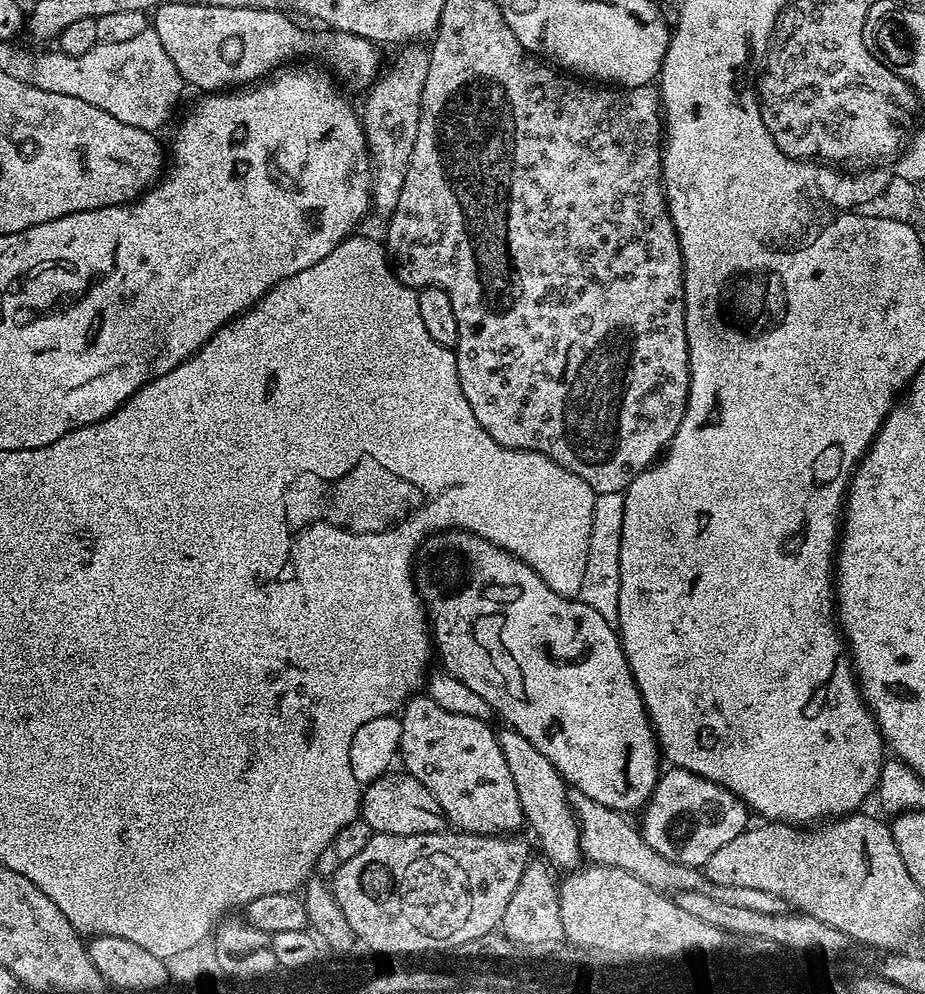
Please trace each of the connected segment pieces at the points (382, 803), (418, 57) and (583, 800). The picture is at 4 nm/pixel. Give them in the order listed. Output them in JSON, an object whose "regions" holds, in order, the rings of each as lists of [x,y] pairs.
{"regions":[[[[388,772],[367,785],[361,795],[362,820],[372,827],[373,833],[385,832],[409,836],[410,834],[434,834],[445,831],[446,821],[442,806],[420,782],[405,772]]],[[[413,42],[403,45],[399,49],[396,61],[388,73],[385,71],[367,89],[368,97],[362,107],[364,122],[364,137],[368,140],[370,149],[370,171],[372,174],[372,202],[371,207],[381,212],[384,218],[392,215],[398,206],[398,194],[402,190],[402,182],[406,182],[406,170],[410,166],[410,154],[414,154],[414,138],[418,138],[418,118],[422,110],[422,86],[426,82],[426,72],[430,70],[429,49],[423,43]]],[[[572,790],[568,794],[568,805],[576,816],[576,824],[580,828],[580,851],[585,861],[593,864],[605,864],[618,870],[626,870],[651,888],[663,894],[677,892],[701,892],[718,902],[730,902],[730,906],[742,906],[745,910],[758,910],[758,914],[772,914],[779,916],[785,911],[786,905],[782,898],[774,894],[766,894],[764,890],[749,890],[746,886],[718,886],[711,884],[707,876],[699,868],[687,868],[681,864],[670,862],[660,854],[654,854],[650,846],[646,846],[639,827],[632,824],[627,815],[614,812],[586,798],[586,794]]]]}

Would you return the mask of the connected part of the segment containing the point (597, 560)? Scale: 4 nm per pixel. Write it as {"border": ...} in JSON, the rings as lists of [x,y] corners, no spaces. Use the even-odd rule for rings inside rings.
{"border":[[[601,492],[594,506],[585,573],[579,587],[579,599],[592,607],[610,625],[617,625],[618,599],[621,589],[621,538],[625,498],[621,492]]]}

